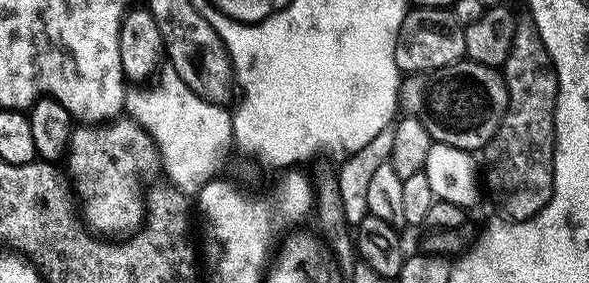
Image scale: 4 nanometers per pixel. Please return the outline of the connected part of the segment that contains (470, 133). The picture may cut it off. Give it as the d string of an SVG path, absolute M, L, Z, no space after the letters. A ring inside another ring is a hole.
M463 60L429 76L410 76L401 83L400 102L426 123L434 142L471 152L481 151L494 138L508 108L505 77L495 67Z

